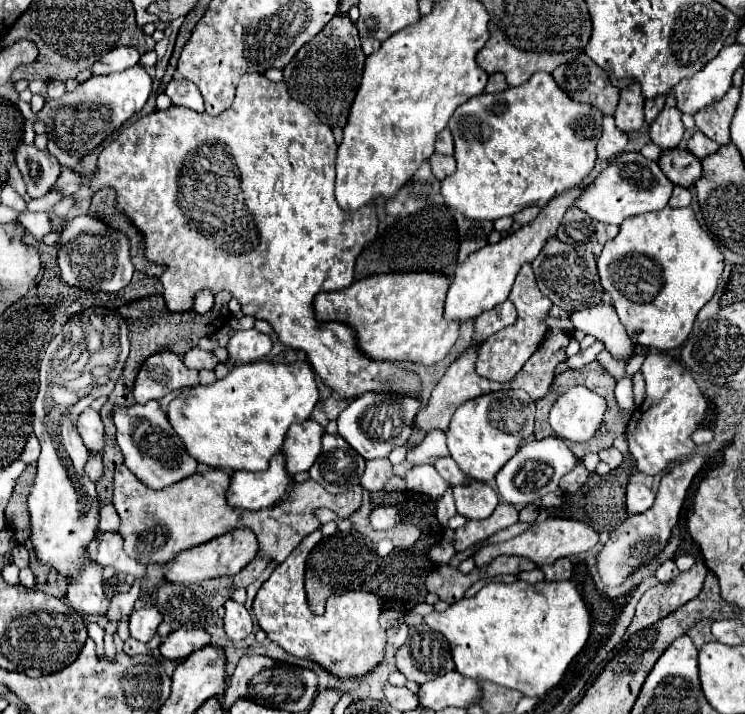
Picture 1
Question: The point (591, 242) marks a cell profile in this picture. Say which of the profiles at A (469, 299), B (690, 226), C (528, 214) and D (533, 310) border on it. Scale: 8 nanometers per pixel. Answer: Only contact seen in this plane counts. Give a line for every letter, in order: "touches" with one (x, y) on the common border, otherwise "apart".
A: touches (562, 219)
B: touches (608, 240)
C: apart
D: apart

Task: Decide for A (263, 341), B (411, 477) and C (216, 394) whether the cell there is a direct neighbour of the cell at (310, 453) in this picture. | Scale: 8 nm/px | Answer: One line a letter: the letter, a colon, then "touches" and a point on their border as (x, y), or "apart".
A: apart
B: apart
C: touches (288, 429)

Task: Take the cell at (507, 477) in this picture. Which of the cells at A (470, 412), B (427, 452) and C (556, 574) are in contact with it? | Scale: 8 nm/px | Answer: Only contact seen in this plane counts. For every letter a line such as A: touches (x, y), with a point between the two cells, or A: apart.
A: touches (504, 464)
B: apart
C: apart

